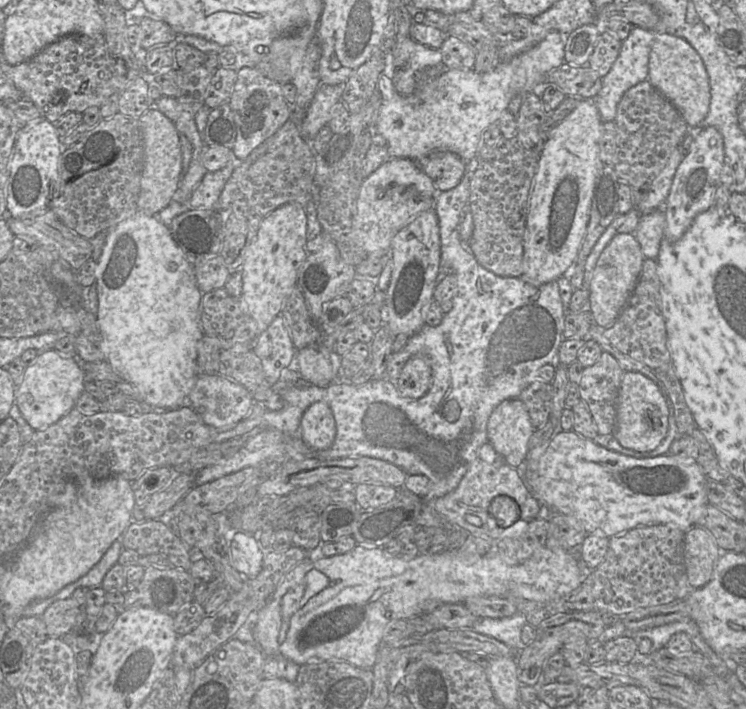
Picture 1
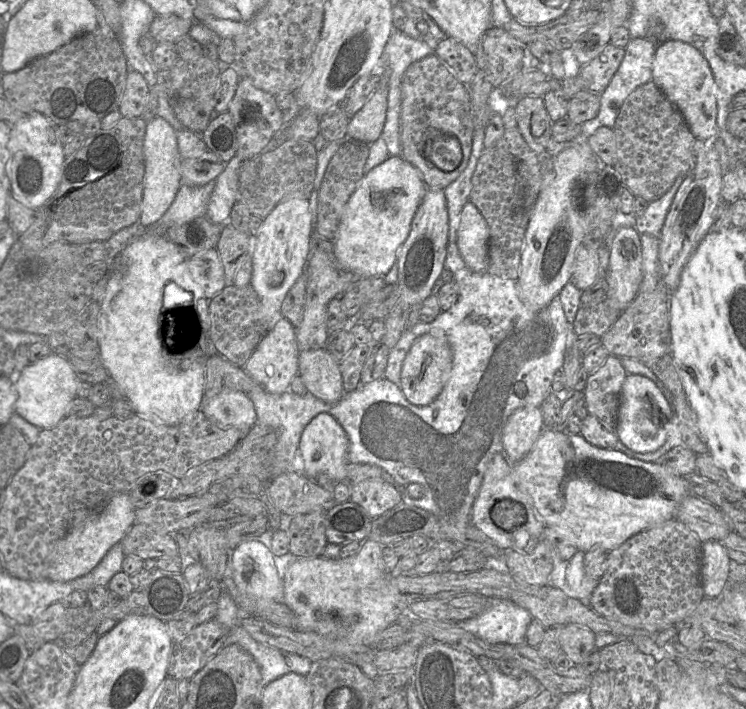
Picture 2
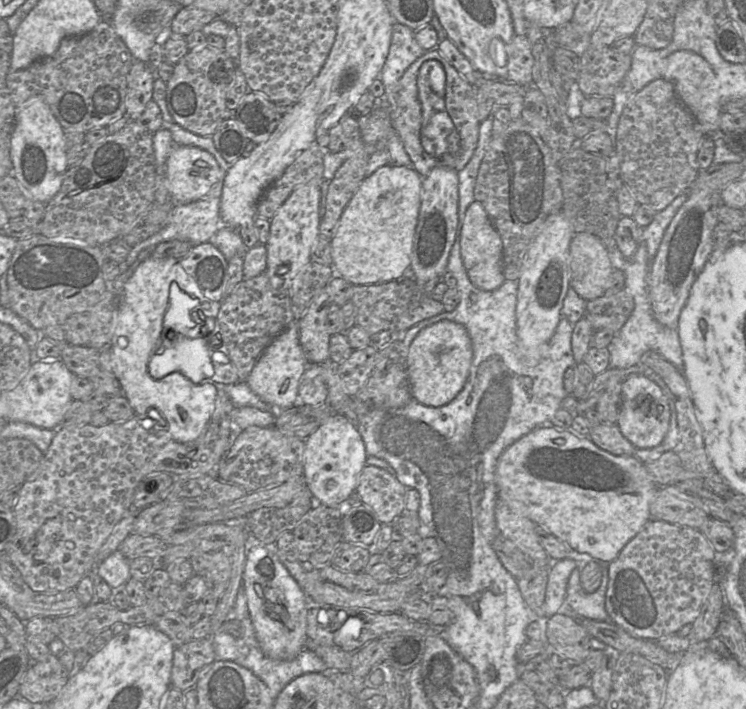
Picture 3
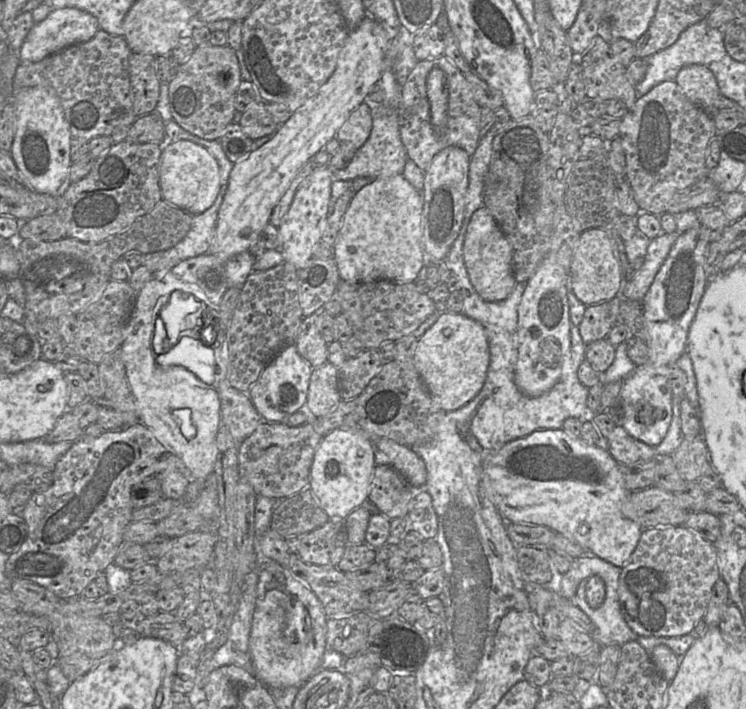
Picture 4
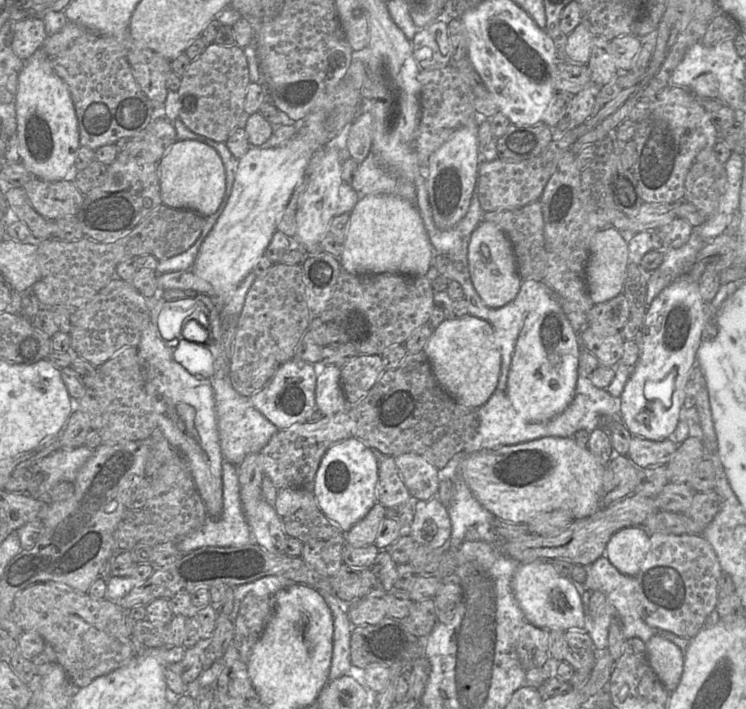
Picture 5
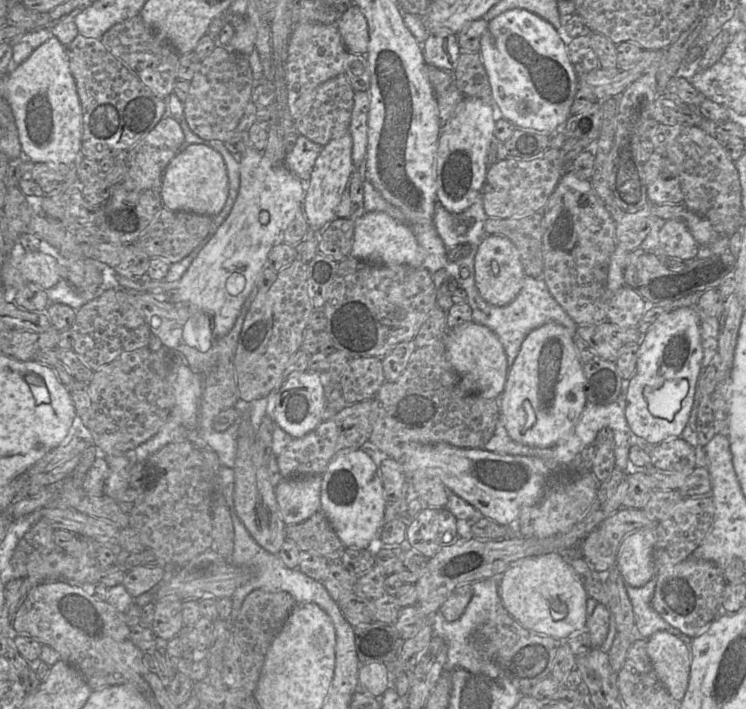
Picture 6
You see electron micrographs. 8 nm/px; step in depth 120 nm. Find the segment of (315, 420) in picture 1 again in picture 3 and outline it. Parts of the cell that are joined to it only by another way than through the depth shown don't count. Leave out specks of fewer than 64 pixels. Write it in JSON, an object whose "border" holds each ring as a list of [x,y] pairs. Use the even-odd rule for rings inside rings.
{"border":[[[343,415],[327,419],[305,440],[303,476],[316,504],[337,508],[355,493],[367,457],[364,441],[354,423]]]}

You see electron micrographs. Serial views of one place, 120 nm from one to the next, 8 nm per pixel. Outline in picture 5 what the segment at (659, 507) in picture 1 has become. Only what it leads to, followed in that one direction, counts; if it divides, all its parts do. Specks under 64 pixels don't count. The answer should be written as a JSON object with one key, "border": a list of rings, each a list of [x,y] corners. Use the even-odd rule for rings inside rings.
{"border":[[[543,437],[463,456],[458,474],[495,518],[527,525],[534,517],[565,510],[574,520],[597,512],[606,469],[572,437]],[[642,526],[620,529],[609,539],[604,555],[622,574],[635,577],[650,547],[650,533]]]}

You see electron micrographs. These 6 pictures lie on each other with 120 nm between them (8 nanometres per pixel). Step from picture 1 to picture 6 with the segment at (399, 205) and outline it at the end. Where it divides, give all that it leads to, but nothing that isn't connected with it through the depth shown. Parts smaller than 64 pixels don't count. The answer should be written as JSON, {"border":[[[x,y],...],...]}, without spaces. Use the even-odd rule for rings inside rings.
{"border":[[[366,212],[355,221],[354,243],[350,255],[360,260],[383,265],[408,265],[424,268],[424,250],[409,223],[402,223],[385,212]]]}

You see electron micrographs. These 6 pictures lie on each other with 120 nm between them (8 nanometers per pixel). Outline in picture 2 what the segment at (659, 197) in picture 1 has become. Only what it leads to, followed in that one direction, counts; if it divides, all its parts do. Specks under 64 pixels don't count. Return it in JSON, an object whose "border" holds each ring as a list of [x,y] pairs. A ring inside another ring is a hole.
{"border":[[[679,176],[672,187],[659,199],[649,202],[643,214],[636,216],[635,229],[639,234],[649,234],[660,239],[660,233],[675,194],[685,176]]]}

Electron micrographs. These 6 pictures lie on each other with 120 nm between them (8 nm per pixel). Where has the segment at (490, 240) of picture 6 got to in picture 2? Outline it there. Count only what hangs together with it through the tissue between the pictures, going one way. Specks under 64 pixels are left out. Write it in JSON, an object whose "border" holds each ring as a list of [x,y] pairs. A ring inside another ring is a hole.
{"border":[[[466,202],[457,232],[459,252],[466,265],[475,272],[487,272],[489,228],[478,208]]]}

